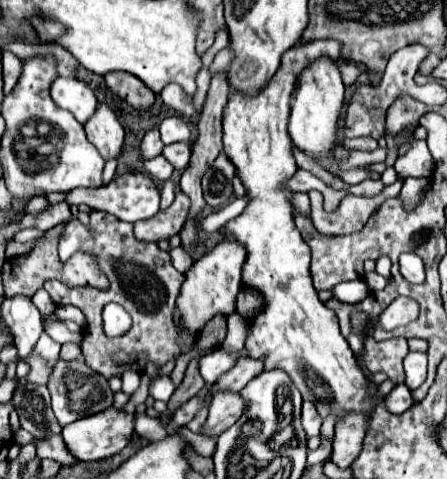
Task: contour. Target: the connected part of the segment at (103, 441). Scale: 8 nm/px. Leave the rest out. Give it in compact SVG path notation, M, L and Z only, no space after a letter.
M114 407L90 417L82 417L62 429L64 443L78 461L100 461L122 451L130 443L132 433L134 433L134 415L128 415Z

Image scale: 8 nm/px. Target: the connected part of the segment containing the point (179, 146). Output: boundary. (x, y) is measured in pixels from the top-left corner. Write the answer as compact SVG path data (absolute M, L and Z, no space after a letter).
M172 143L172 145L164 147L162 155L174 165L174 169L184 171L188 167L188 163L190 163L192 151L190 151L190 147L186 147L186 143Z

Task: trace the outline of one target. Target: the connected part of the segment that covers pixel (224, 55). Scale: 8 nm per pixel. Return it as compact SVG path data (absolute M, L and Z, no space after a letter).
M229 46L219 51L209 68L211 77L218 72L227 71L234 57L234 53Z

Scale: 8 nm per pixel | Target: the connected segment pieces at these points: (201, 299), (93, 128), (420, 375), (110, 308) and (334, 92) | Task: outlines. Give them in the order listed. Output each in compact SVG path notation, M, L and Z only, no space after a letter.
M220 239L212 249L208 249L186 273L178 297L178 315L182 327L186 327L194 337L212 315L230 315L236 311L236 295L242 289L242 265L246 263L246 249L234 239Z
M98 103L94 115L84 123L84 129L88 141L96 145L106 161L120 155L124 145L124 129L108 103Z
M410 351L404 357L404 371L406 371L406 385L414 391L426 381L426 353Z
M106 305L102 311L102 319L104 319L104 331L110 337L122 335L132 327L130 315L118 305Z
M322 55L316 61L308 63L304 71L298 75L298 85L292 101L294 113L290 115L290 123L288 123L288 131L294 145L306 155L314 157L316 161L334 159L332 151L334 151L334 139L336 139L336 121L340 115L342 103L344 103L344 83L342 83L338 61Z

